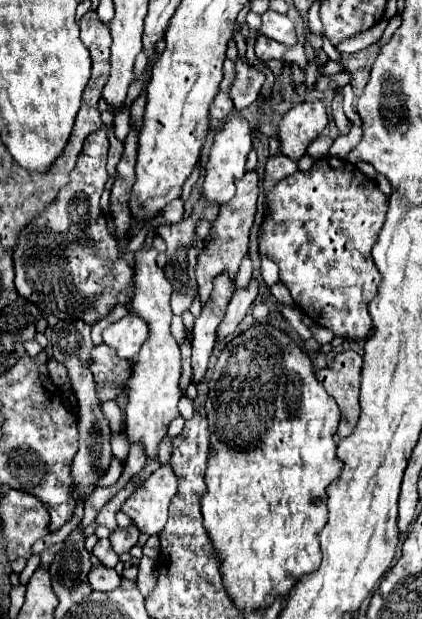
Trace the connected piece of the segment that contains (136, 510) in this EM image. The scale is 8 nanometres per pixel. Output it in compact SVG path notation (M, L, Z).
M168 467L154 471L146 483L122 505L122 511L136 523L140 533L158 535L168 519L168 505L176 495L178 483Z

